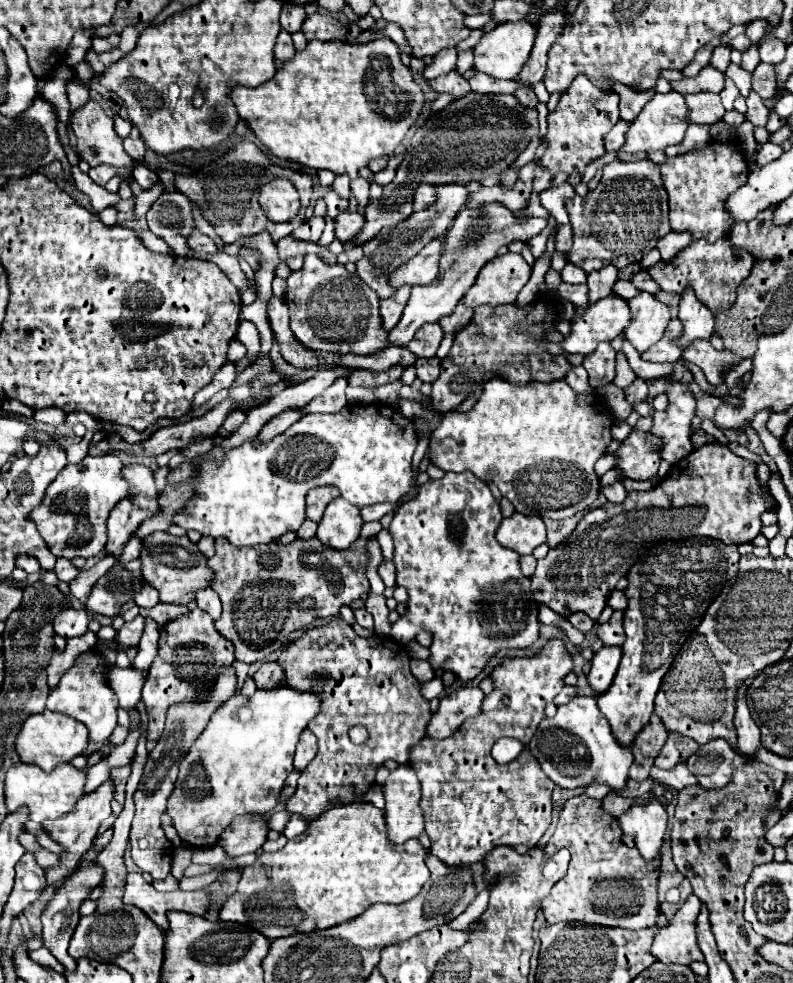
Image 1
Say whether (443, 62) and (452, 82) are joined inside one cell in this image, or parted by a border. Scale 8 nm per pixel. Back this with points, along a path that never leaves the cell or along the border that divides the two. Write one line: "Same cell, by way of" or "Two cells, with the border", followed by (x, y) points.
Two cells, with the border (428, 81), (433, 80), (434, 78), (438, 78), (438, 76), (447, 74), (448, 72), (451, 72), (455, 69)

